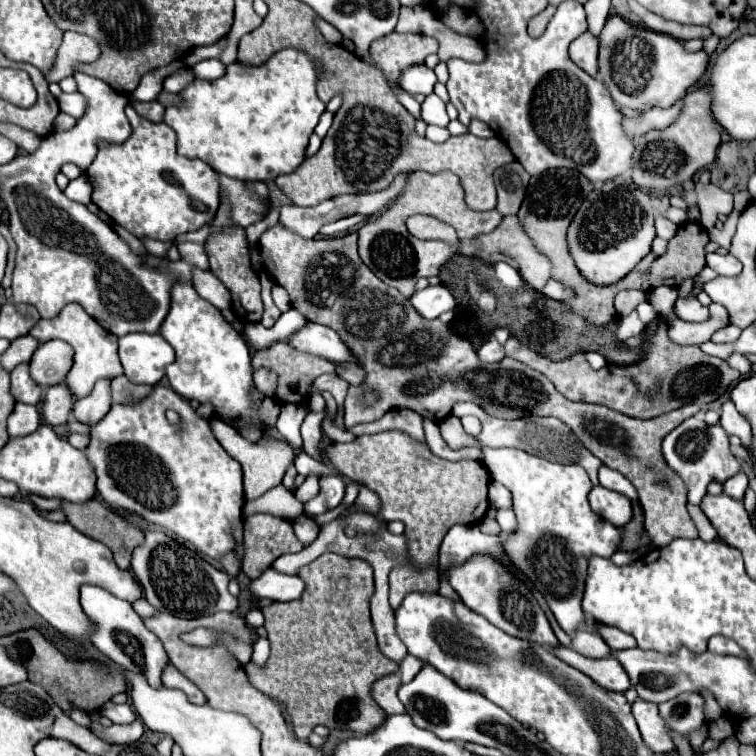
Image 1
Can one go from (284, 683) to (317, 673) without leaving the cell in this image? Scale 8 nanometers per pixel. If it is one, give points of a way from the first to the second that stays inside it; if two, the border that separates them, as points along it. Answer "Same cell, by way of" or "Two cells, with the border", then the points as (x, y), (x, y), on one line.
Same cell, by way of (301, 672)

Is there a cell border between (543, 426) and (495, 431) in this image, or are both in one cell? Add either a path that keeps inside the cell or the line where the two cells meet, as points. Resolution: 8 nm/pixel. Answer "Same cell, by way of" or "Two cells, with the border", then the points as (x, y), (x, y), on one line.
Same cell, by way of (520, 432)

